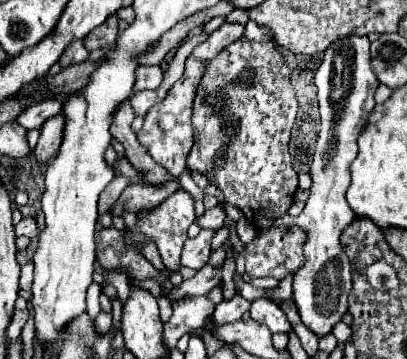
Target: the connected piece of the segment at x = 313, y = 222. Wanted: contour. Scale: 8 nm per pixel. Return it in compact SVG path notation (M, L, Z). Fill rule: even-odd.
M347 36L345 40L331 44L325 50L325 58L315 74L315 86L319 90L321 130L309 170L313 180L309 200L297 218L286 219L285 215L274 221L261 220L259 226L254 228L299 226L307 232L305 266L293 278L293 300L299 308L303 324L317 336L323 336L329 334L345 314L347 296L351 292L351 264L339 244L339 236L355 218L345 200L345 192L351 182L349 164L357 156L357 136L375 106L373 94L379 86L371 70L369 40L365 36Z

